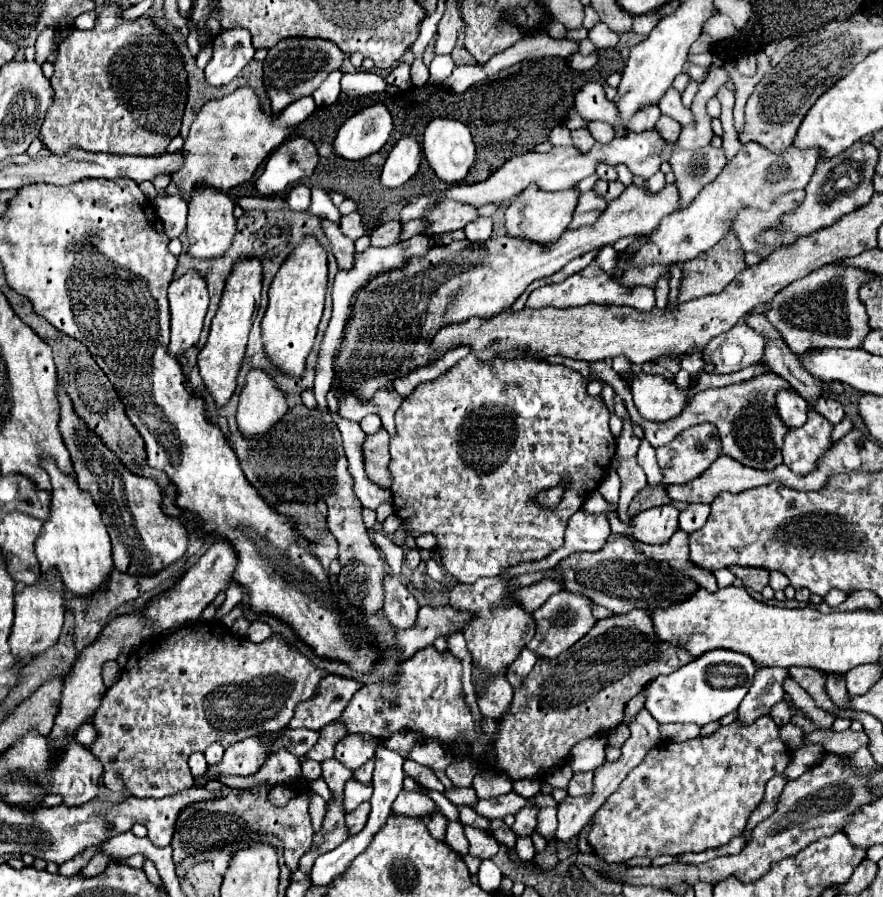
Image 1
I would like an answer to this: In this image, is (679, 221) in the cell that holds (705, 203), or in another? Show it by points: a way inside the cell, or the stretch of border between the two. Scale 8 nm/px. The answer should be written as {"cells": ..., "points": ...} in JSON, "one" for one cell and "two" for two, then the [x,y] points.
{"cells":"one","points":[[690,216]]}

